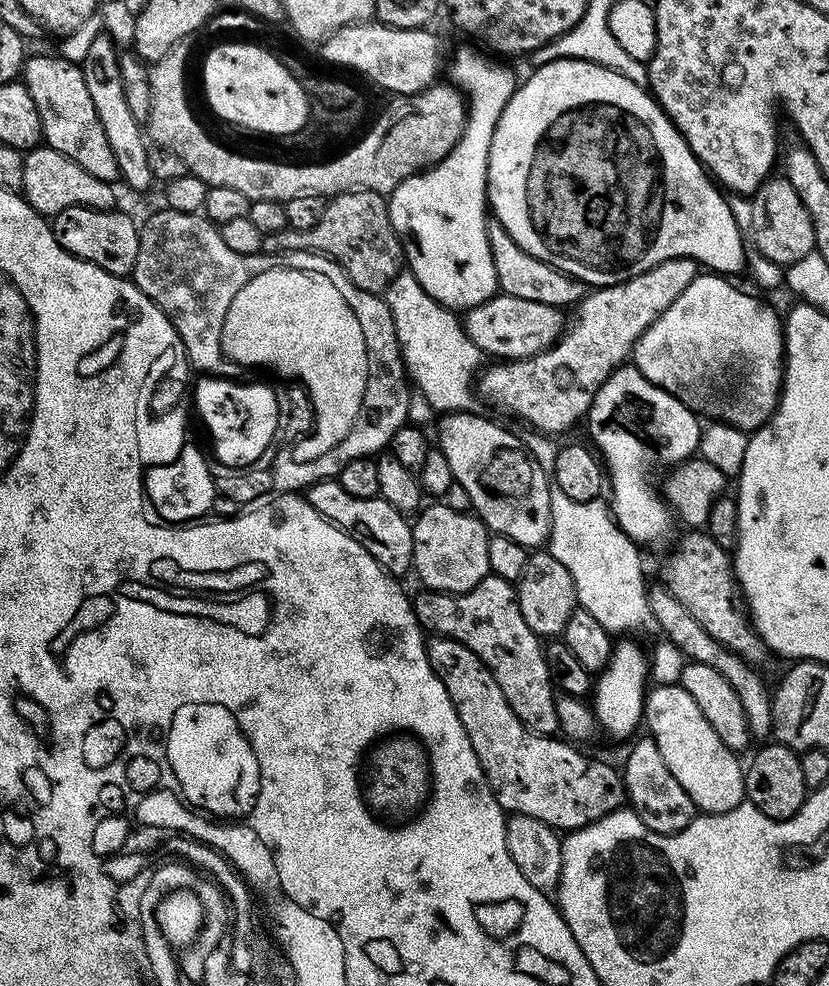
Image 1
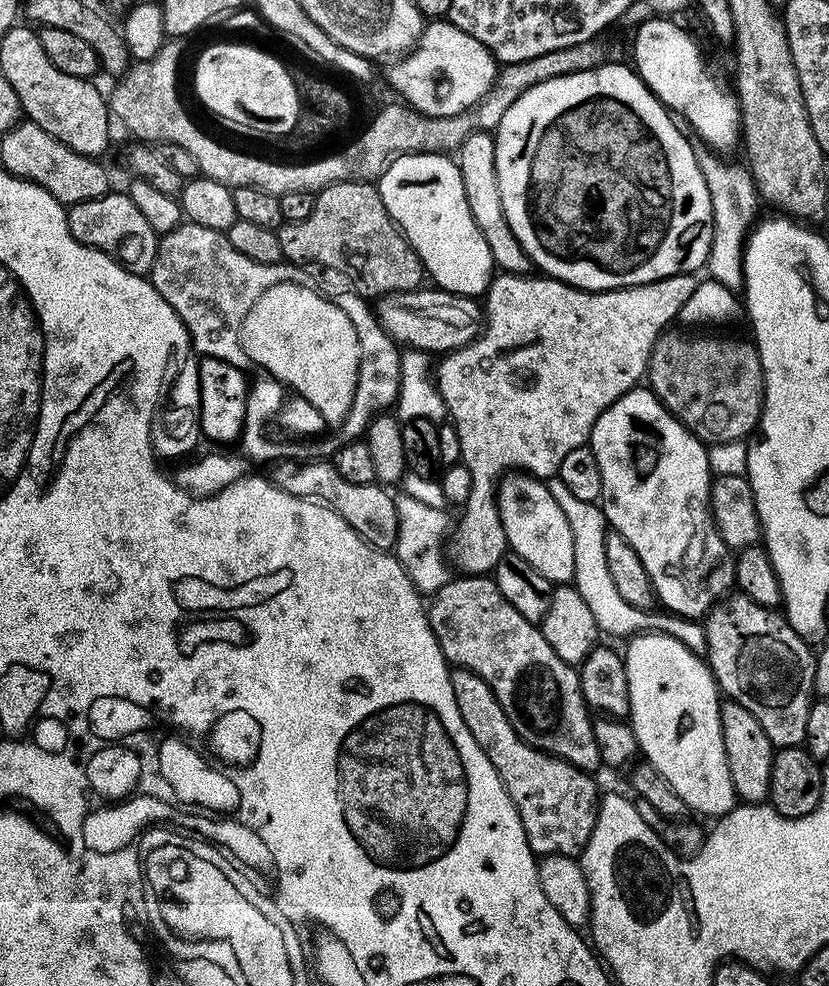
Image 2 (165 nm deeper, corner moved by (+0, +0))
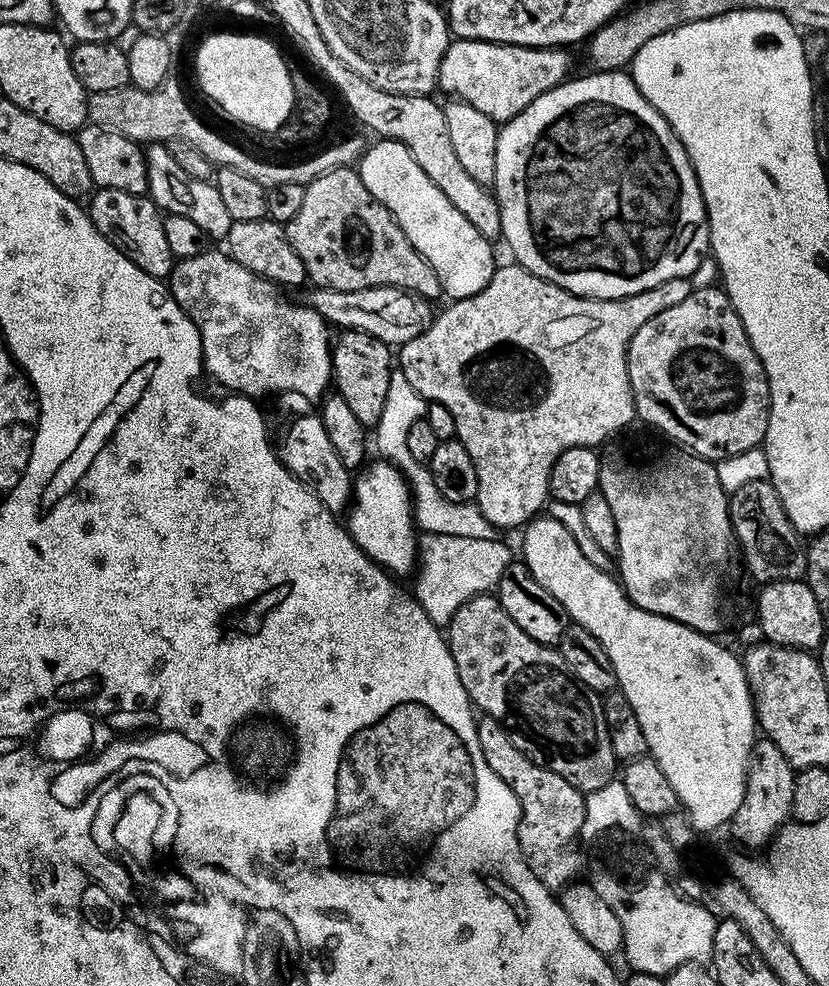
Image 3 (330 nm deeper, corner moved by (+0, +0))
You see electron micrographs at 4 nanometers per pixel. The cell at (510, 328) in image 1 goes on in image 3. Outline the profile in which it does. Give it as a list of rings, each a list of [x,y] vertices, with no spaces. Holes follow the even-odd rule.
[[[313,287],[306,304],[315,315],[323,319],[332,326],[337,324],[337,329],[351,330],[354,332],[365,332],[374,338],[378,338],[382,343],[389,346],[399,346],[410,342],[410,338],[418,338],[428,329],[428,325],[434,319],[434,308],[423,296],[416,296],[413,292],[407,292],[401,288],[367,288],[366,290],[330,290],[329,288]]]

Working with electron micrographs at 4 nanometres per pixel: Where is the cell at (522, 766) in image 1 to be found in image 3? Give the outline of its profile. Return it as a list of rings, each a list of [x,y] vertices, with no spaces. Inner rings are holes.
[[[484,716],[477,723],[478,746],[482,746],[482,758],[486,758],[486,766],[510,786],[510,790],[518,798],[520,809],[524,815],[524,824],[532,827],[540,848],[544,851],[544,868],[547,879],[553,885],[567,885],[576,882],[588,868],[592,860],[592,847],[596,844],[597,829],[588,819],[585,793],[579,792],[562,774],[554,774],[554,770],[544,768],[527,756],[523,747],[510,735],[499,720],[493,716]]]

